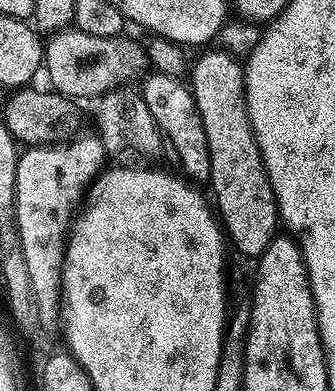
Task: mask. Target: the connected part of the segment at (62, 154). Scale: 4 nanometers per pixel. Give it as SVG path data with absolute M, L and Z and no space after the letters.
M90 133L81 135L70 143L65 142L61 141L56 145L29 145L18 157L16 228L31 277L34 301L45 317L56 311L58 314L59 311L65 241L75 208L82 202L87 184L101 173L107 163L107 152L100 135Z

